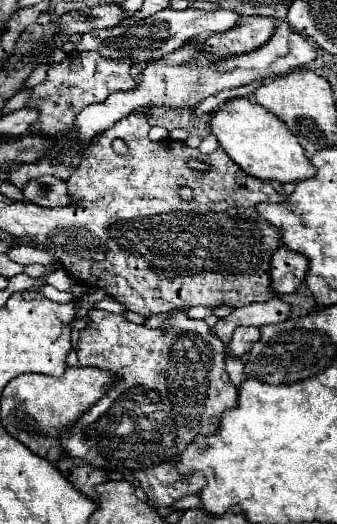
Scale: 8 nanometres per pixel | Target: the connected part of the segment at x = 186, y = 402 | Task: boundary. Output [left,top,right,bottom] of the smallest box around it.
[59,309,237,507]

